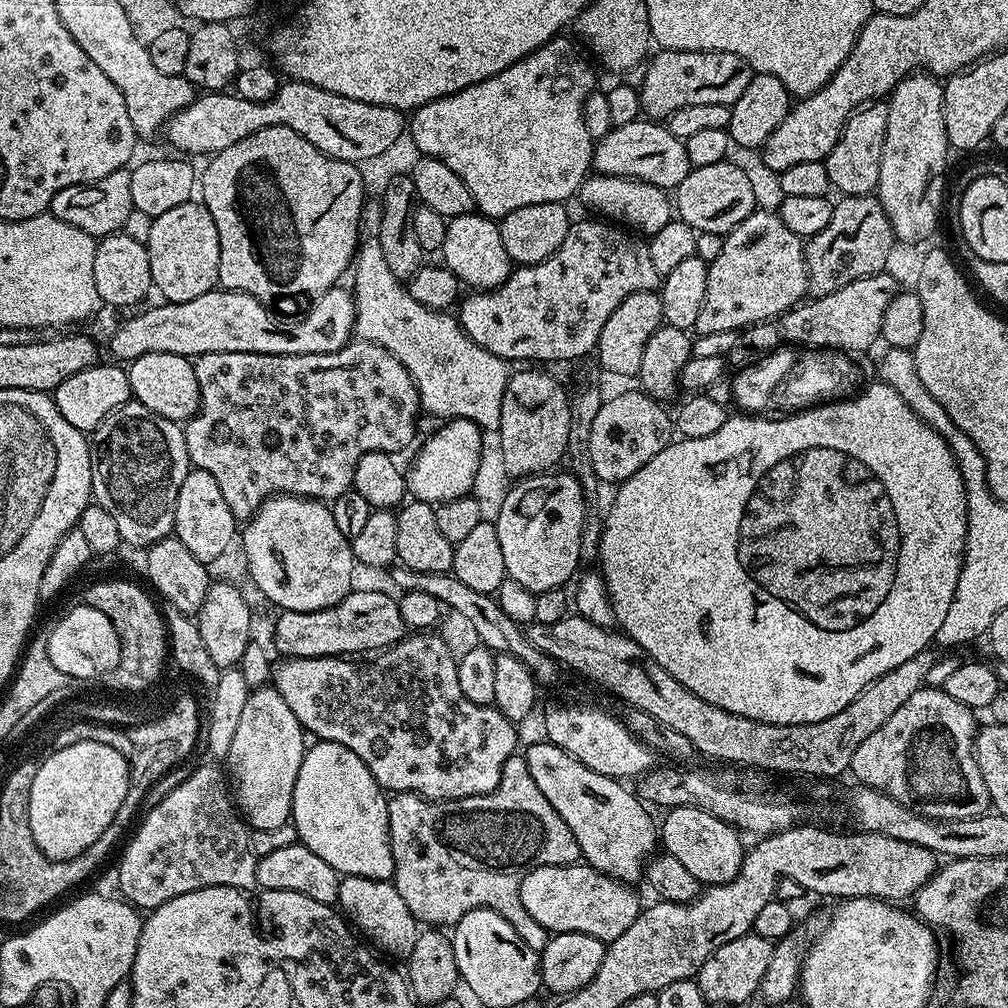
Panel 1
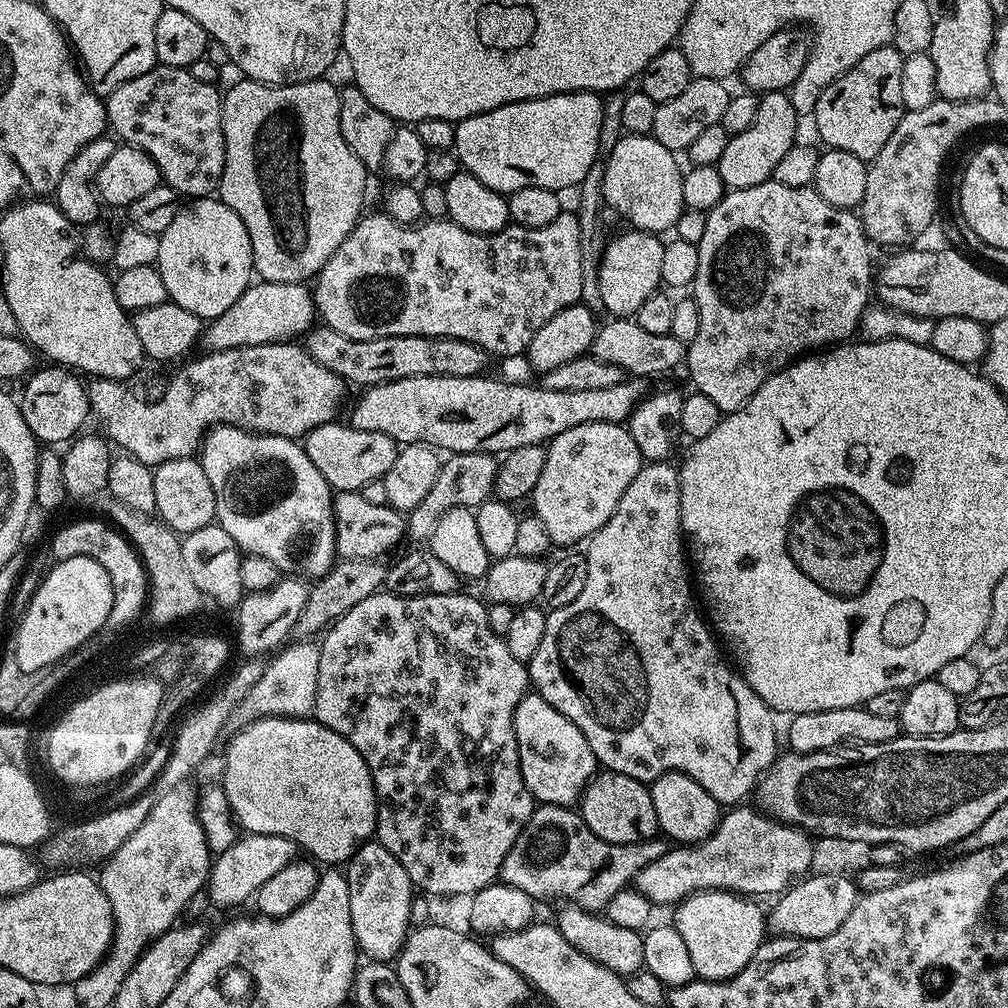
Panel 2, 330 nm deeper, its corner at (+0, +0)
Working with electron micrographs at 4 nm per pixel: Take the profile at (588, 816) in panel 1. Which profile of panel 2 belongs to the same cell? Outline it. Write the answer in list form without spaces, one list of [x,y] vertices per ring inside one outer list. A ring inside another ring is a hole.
[[[535,690],[525,692],[514,710],[514,734],[518,742],[520,773],[533,801],[575,805],[598,771],[598,761],[590,750],[590,742],[586,742],[586,734],[582,734],[566,714],[558,714],[558,710]]]

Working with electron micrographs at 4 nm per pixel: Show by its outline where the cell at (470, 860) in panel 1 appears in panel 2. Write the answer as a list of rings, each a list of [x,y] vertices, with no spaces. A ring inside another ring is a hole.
[[[540,804],[533,807],[532,817],[528,819],[526,826],[518,834],[514,846],[510,846],[498,876],[503,883],[509,884],[511,888],[522,890],[522,894],[532,897],[533,901],[575,902],[587,912],[599,913],[608,905],[610,898],[618,894],[618,890],[629,887],[636,875],[646,866],[650,866],[650,862],[658,862],[658,858],[662,858],[665,851],[665,841],[660,838],[629,844],[606,842],[598,838],[598,834],[594,834],[590,826],[586,826],[579,811],[558,804]]]

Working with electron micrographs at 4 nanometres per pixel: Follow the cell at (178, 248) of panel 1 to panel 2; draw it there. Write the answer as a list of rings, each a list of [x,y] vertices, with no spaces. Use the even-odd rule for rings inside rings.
[[[196,198],[185,203],[159,238],[154,267],[166,282],[169,301],[190,310],[202,322],[225,314],[253,283],[250,234],[246,234],[242,218],[218,198]]]

